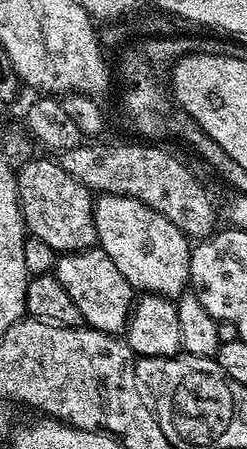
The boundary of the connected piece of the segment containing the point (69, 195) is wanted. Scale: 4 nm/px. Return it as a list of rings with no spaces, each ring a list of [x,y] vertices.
[[[35,158],[17,169],[18,198],[22,206],[22,220],[29,235],[40,238],[56,254],[83,252],[97,245],[96,222],[94,221],[95,197],[72,174],[60,167],[57,159]]]

